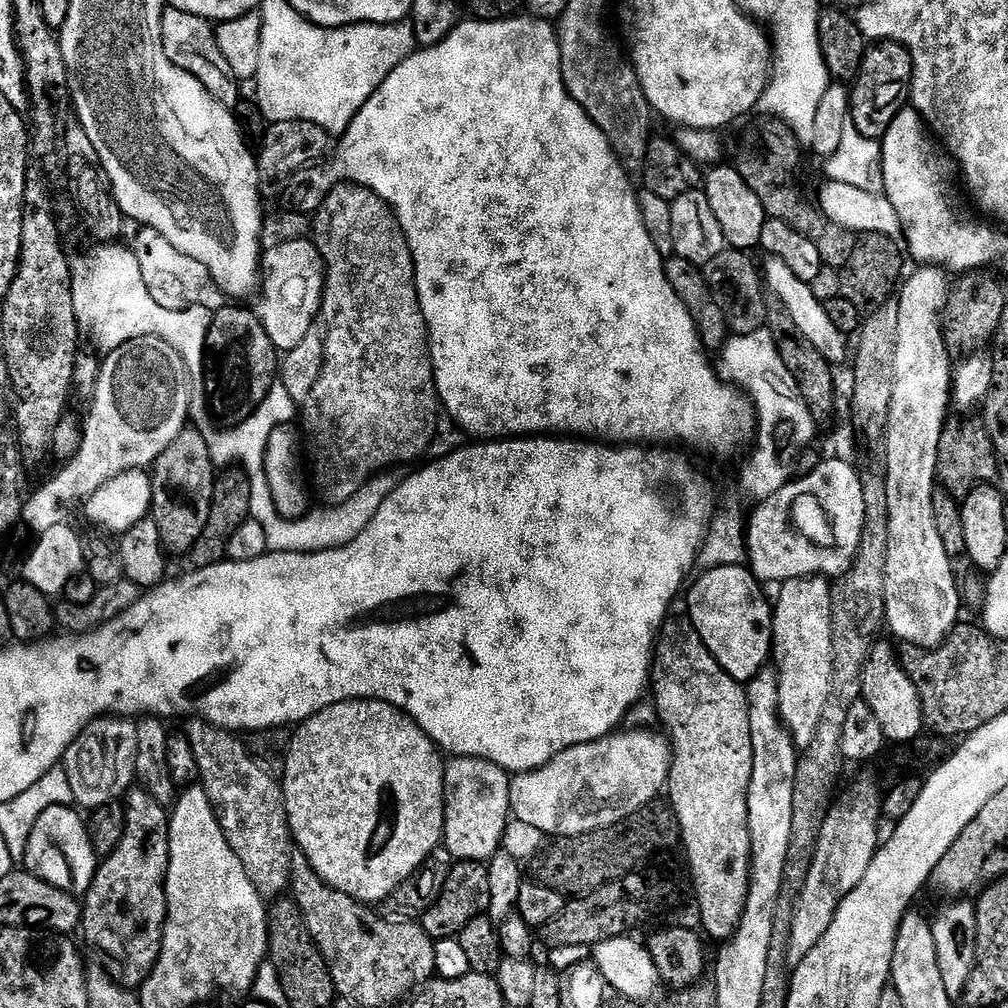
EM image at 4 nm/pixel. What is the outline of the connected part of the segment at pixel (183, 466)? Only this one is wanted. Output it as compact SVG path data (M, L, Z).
M195 430L178 434L178 438L156 460L151 473L150 518L158 526L158 534L162 534L164 551L169 557L183 557L192 549L194 542L202 538L202 530L206 530L208 521L210 498L215 497L218 491L215 474L205 439Z

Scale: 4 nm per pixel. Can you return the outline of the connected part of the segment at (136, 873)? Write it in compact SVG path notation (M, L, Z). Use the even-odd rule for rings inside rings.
M136 786L127 793L126 830L122 842L108 856L99 861L96 877L92 885L86 889L83 897L83 923L82 932L88 935L88 944L96 951L96 956L101 960L103 967L123 987L136 990L148 979L152 968L156 964L160 953L160 934L164 929L167 918L167 896L164 893L165 876L168 868L168 821L170 812L163 804L159 804L148 793L147 788Z

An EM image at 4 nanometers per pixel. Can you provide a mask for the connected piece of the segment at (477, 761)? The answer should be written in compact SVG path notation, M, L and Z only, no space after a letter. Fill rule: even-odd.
M454 756L445 761L443 772L443 838L441 845L455 861L485 863L501 849L505 828L510 821L509 786L511 775L488 759L477 756Z

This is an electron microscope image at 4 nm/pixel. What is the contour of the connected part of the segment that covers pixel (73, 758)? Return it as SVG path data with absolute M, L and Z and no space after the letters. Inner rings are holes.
M97 718L84 727L78 738L74 738L74 742L64 751L62 769L64 768L65 774L68 775L68 788L81 809L95 810L101 808L103 804L110 803L111 800L120 800L133 787L137 746L136 724L128 718Z

